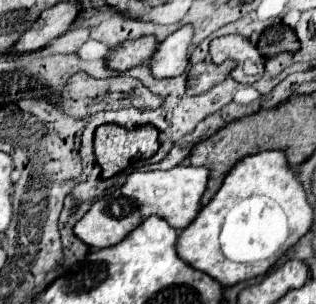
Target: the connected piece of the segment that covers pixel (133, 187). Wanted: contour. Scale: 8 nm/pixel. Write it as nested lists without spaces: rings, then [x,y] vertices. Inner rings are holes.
[[[179,164],[171,170],[133,172],[119,190],[95,200],[91,210],[75,224],[73,230],[91,248],[109,248],[113,244],[119,244],[151,214],[163,216],[169,224],[177,226],[177,230],[183,230],[197,218],[201,210],[201,196],[207,188],[207,180],[209,168],[191,164]]]

